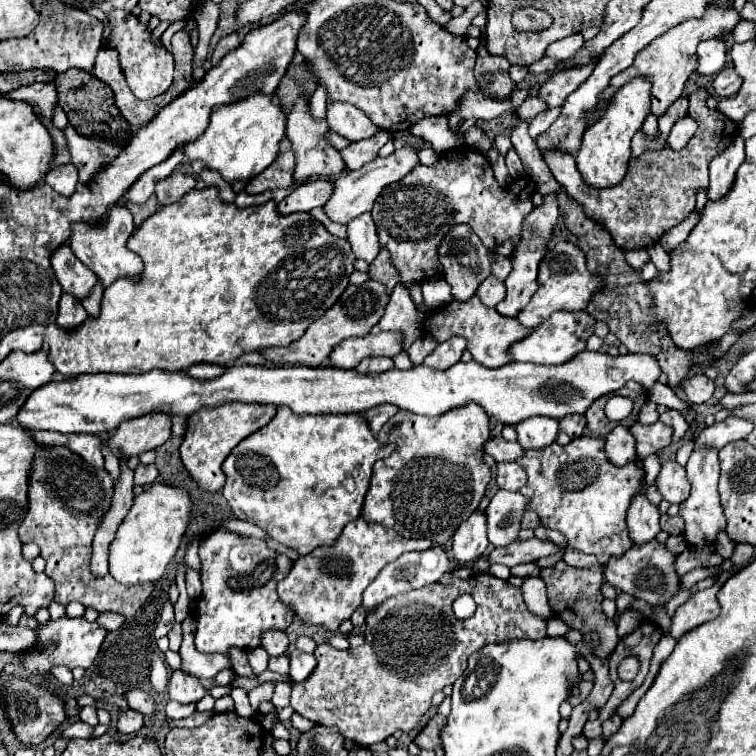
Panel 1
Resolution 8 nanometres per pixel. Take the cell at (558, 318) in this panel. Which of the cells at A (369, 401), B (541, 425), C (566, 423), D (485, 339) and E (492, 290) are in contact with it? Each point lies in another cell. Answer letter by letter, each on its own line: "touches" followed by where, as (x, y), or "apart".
A: touches (548, 364)
B: apart
C: apart
D: touches (517, 342)
E: apart

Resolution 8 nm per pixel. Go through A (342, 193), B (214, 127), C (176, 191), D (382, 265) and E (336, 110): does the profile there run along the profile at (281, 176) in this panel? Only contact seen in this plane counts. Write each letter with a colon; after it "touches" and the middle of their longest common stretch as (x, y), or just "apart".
A: apart
B: touches (269, 164)
C: apart
D: apart
E: apart

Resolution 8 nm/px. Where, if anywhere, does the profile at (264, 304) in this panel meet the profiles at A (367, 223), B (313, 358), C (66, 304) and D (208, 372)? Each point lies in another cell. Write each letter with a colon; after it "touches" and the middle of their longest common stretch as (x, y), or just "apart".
A: touches (350, 247)
B: touches (310, 325)
C: touches (69, 330)
D: touches (206, 362)

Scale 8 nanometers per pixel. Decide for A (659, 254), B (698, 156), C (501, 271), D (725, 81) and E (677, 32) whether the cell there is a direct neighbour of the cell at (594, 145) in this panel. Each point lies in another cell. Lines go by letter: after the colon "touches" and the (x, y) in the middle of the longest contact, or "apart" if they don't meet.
A: apart
B: touches (593, 186)
C: apart
D: apart
E: touches (619, 91)

